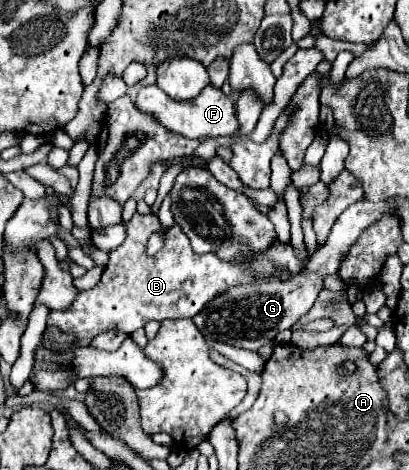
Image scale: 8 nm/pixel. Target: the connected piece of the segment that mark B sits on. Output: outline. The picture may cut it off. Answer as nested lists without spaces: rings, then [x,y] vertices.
[[[135,213],[125,229],[127,237],[121,247],[111,251],[101,281],[93,289],[81,291],[67,311],[49,313],[47,323],[57,325],[67,333],[73,331],[81,345],[89,345],[101,331],[107,329],[121,329],[131,335],[151,319],[193,319],[203,305],[209,305],[219,293],[223,293],[223,289],[229,289],[229,285],[271,281],[279,269],[287,269],[287,273],[297,275],[303,265],[303,261],[297,259],[293,245],[279,239],[271,245],[271,249],[255,253],[255,257],[251,257],[251,261],[243,261],[243,265],[239,265],[239,261],[223,261],[215,253],[195,255],[191,253],[189,239],[177,225],[165,233],[165,247],[157,255],[149,257],[145,253],[145,243],[149,235],[159,229],[159,219],[155,215]]]

